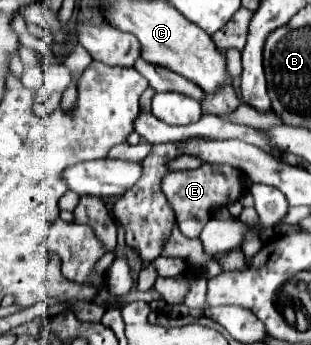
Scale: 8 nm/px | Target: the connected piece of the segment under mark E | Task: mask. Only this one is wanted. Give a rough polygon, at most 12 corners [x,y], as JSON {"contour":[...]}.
{"contour":[[206,163],[164,177],[178,227],[198,237],[210,209],[238,201],[236,167]]}

